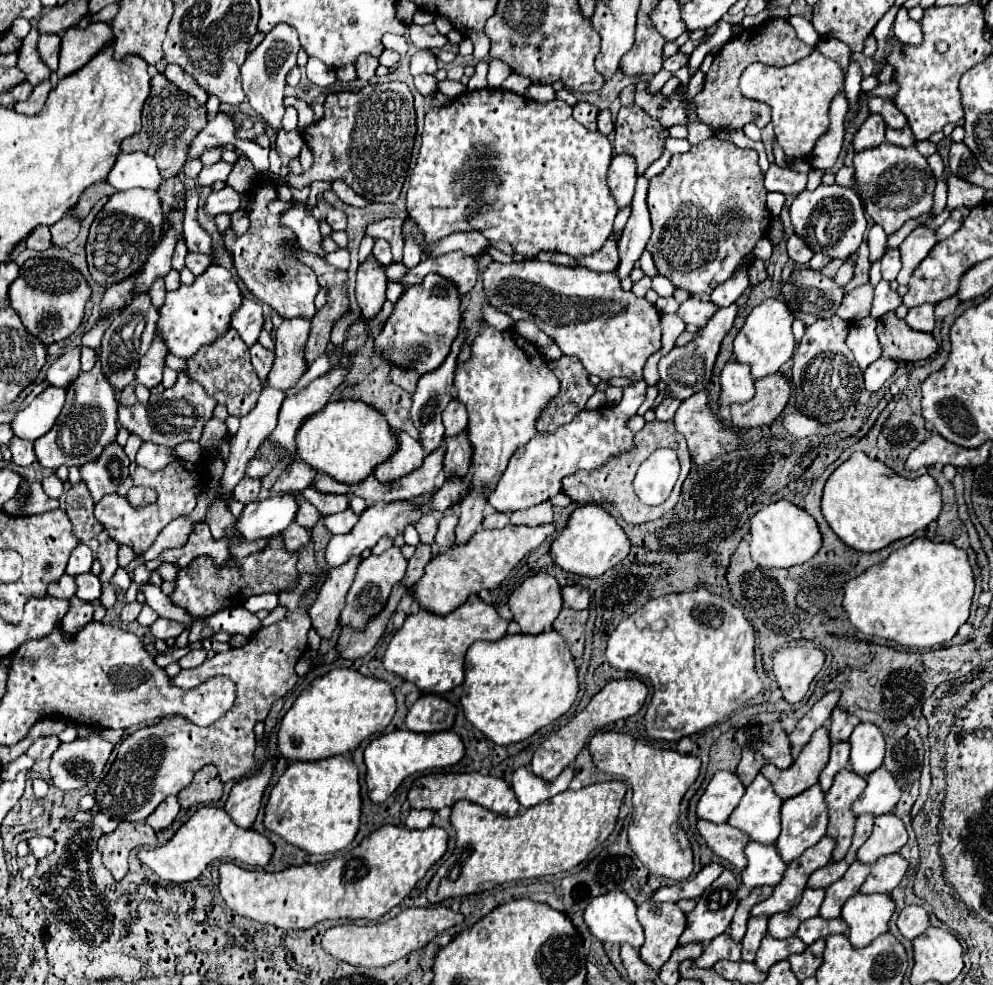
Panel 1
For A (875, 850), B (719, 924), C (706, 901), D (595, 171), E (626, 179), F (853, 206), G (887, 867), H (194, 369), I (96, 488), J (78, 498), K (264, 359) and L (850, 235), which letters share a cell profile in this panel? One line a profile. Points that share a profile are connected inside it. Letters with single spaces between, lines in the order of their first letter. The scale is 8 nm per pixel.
A
B C
D
E
F L
G
H
I
J
K

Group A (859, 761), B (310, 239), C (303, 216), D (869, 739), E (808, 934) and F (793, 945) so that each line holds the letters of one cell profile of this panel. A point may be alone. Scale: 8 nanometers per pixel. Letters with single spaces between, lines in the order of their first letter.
A D
B C
E
F

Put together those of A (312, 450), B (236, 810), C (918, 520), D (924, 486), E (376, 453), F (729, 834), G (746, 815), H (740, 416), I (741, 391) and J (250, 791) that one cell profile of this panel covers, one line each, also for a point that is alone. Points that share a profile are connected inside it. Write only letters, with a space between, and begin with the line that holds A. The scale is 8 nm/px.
A E
B J
C D
F
G
H
I

